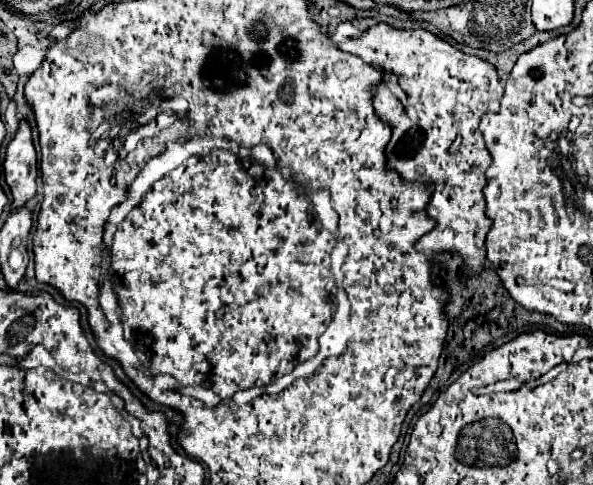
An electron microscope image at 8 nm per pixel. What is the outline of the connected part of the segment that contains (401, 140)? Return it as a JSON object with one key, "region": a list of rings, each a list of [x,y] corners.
{"region":[[[386,22],[370,26],[358,38],[348,38],[340,44],[344,52],[356,54],[366,64],[376,68],[382,74],[382,82],[376,86],[376,94],[372,98],[376,116],[392,126],[392,138],[386,146],[386,168],[400,174],[404,182],[420,182],[432,184],[432,198],[426,206],[426,212],[432,220],[436,220],[434,230],[424,234],[414,248],[424,252],[426,256],[442,254],[442,252],[458,252],[464,260],[464,280],[486,270],[486,234],[492,228],[492,220],[486,216],[486,198],[484,172],[492,164],[490,152],[484,146],[482,132],[478,130],[480,118],[486,112],[500,110],[500,98],[504,96],[504,86],[498,78],[498,70],[488,60],[478,56],[468,56],[462,50],[450,46],[446,40],[434,36],[430,30],[400,30]]]}

